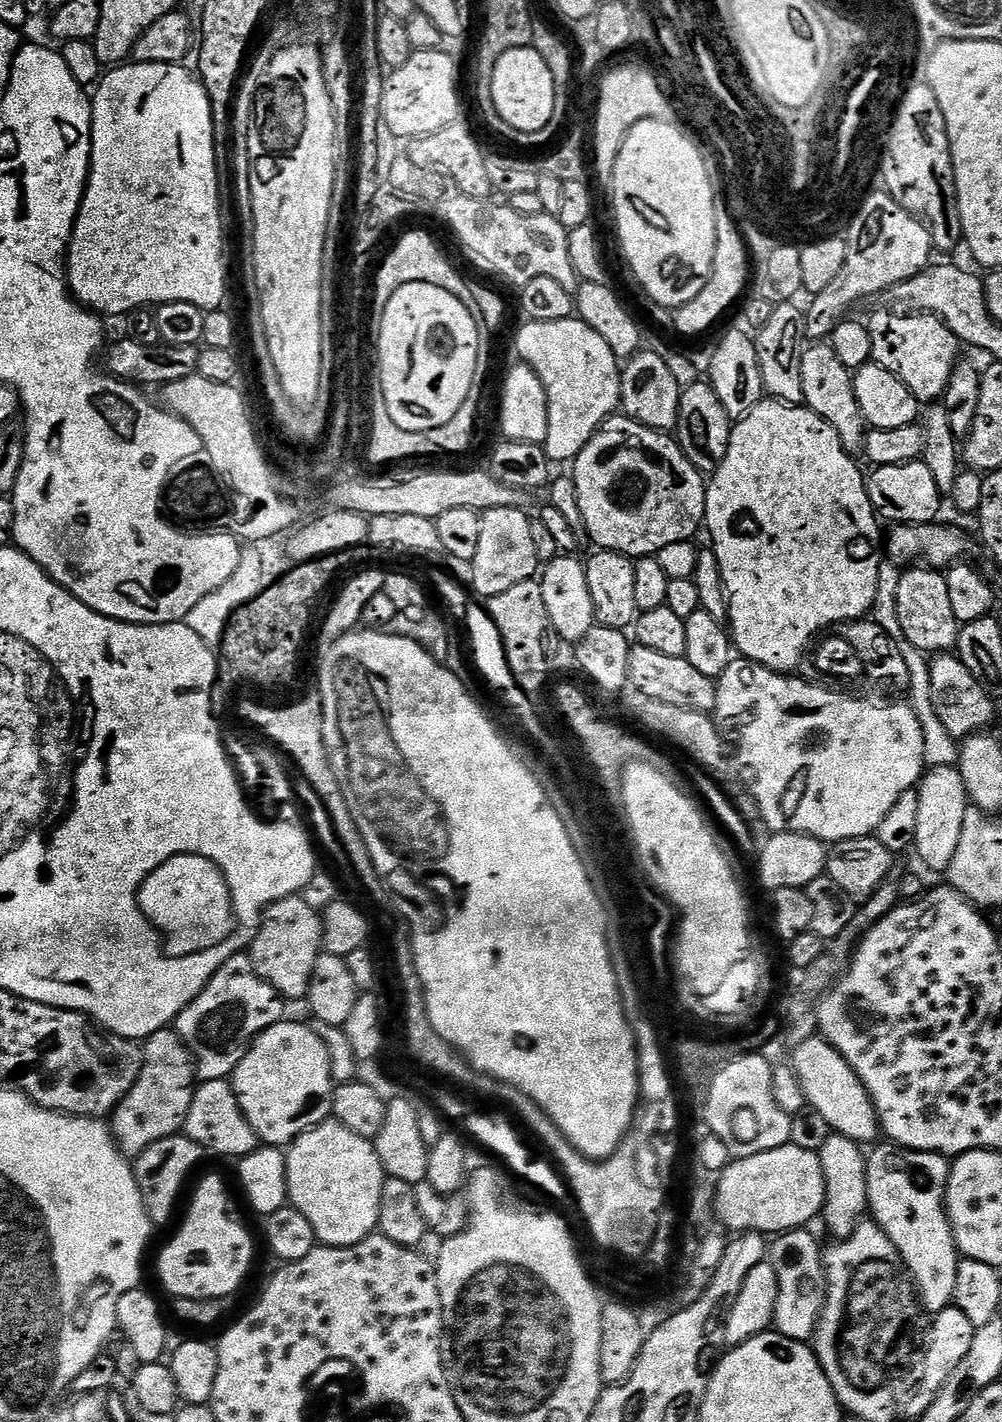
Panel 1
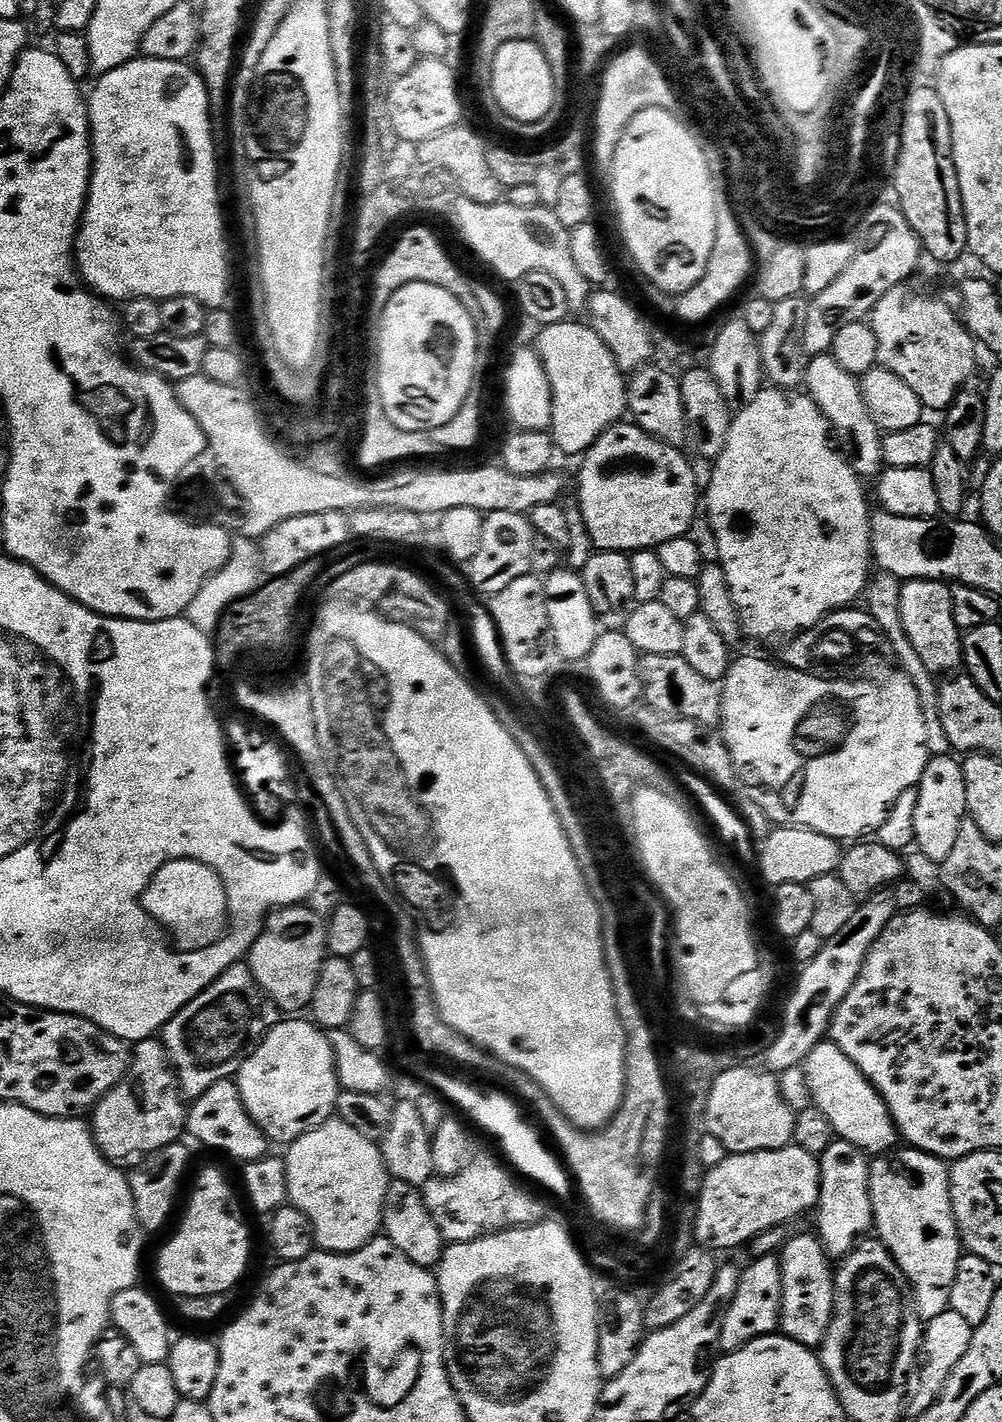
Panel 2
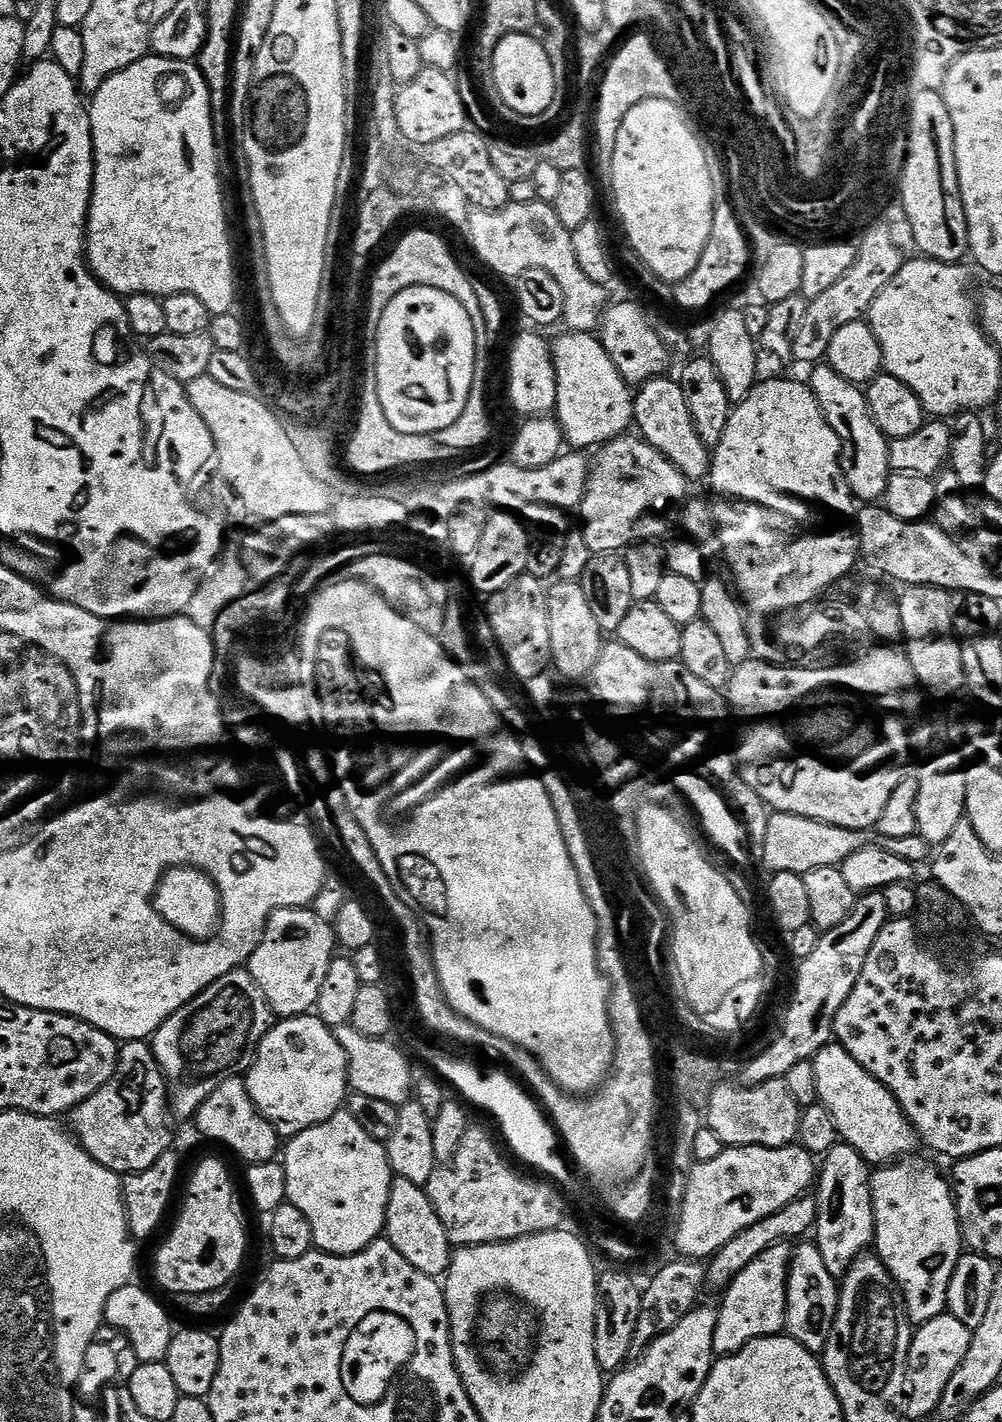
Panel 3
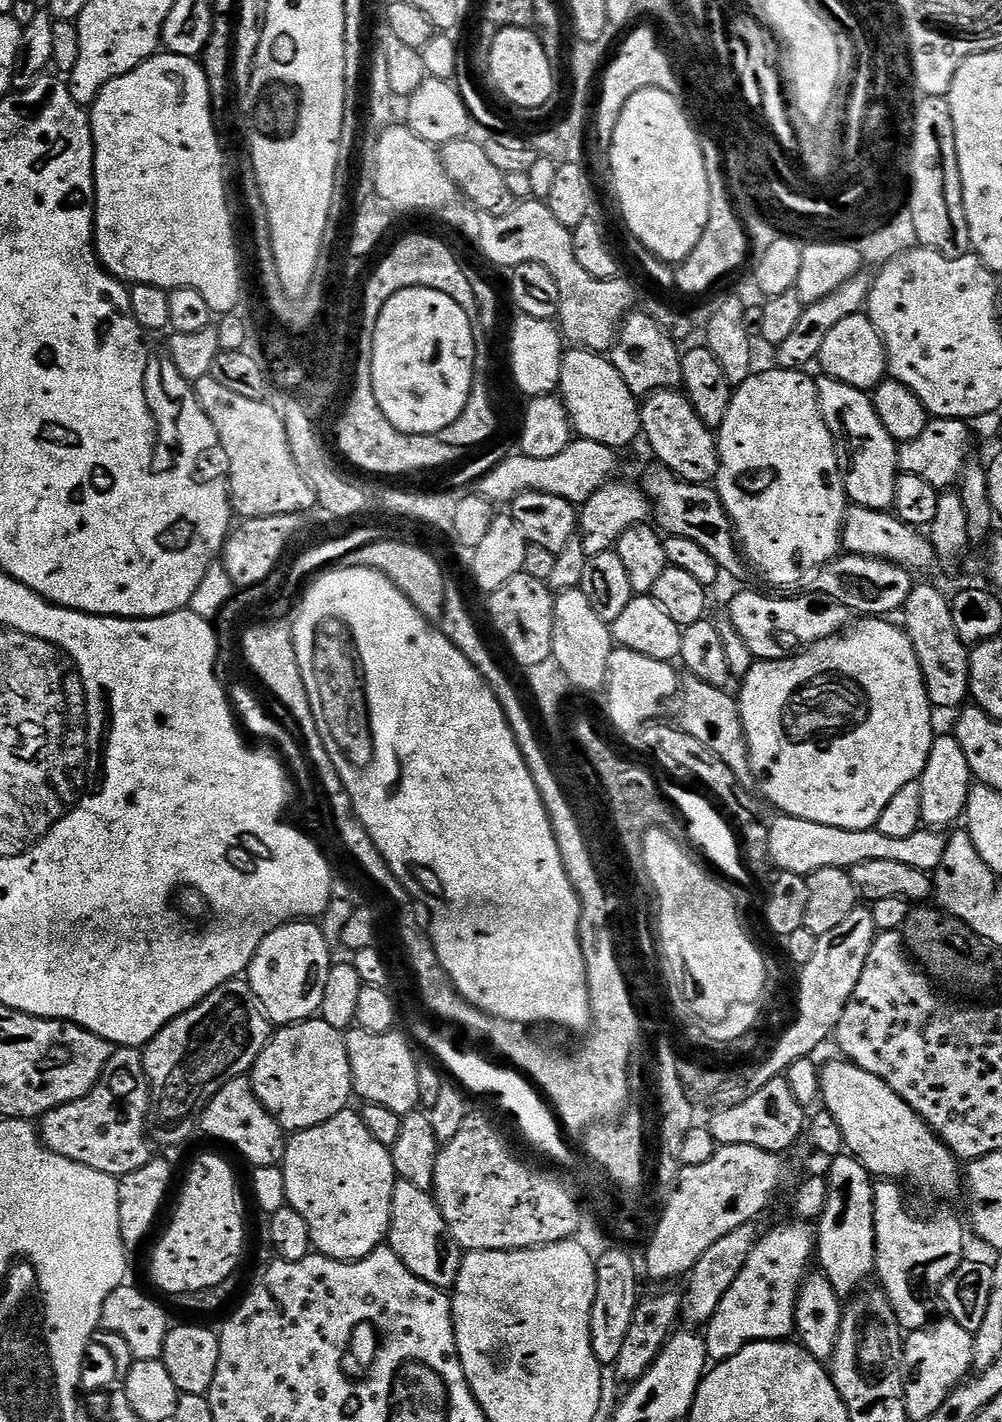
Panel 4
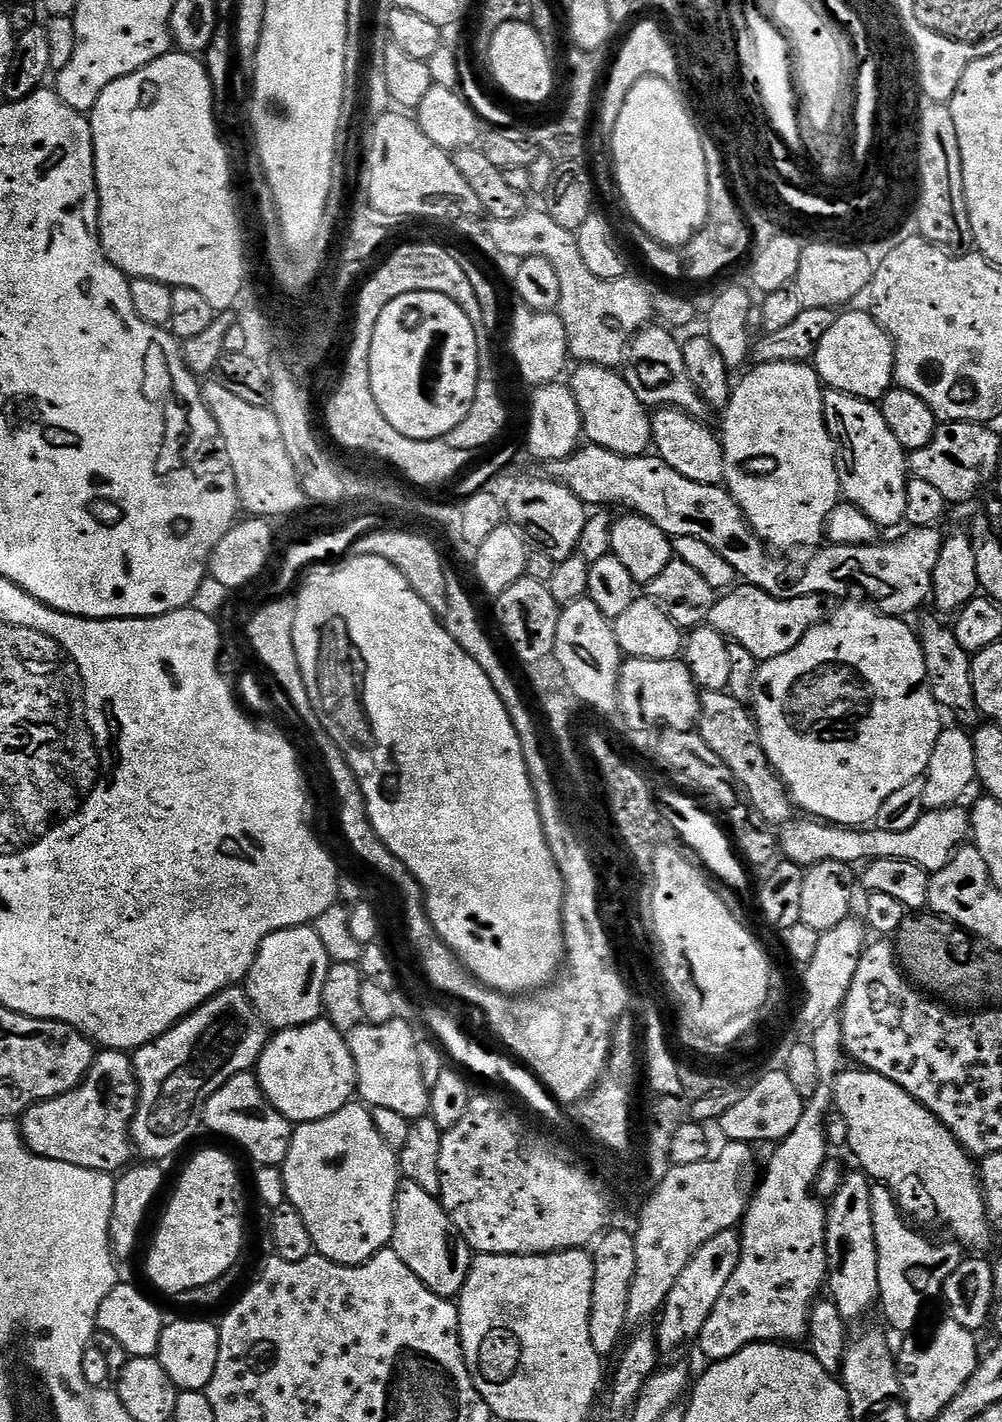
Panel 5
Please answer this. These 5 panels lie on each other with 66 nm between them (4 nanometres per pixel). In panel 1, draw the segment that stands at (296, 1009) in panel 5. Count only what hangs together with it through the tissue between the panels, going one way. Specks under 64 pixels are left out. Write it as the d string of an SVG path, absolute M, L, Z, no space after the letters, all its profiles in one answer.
M301 895L287 896L265 909L261 917L260 930L252 941L250 956L256 965L256 973L264 980L269 981L287 1001L305 999L309 982L312 981L314 962L322 954L324 941L324 923L321 913L314 911Z

